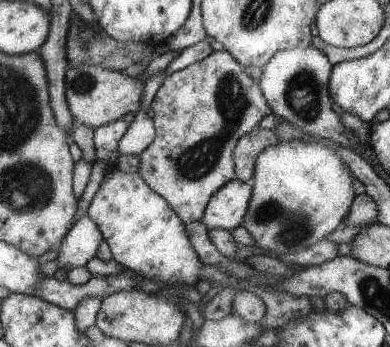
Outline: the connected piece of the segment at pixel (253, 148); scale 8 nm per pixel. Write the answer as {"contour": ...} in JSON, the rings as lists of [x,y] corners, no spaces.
{"contour":[[[254,126],[248,133],[240,137],[233,148],[235,178],[241,181],[250,180],[257,154],[269,146],[279,143],[277,134],[272,129]]]}

